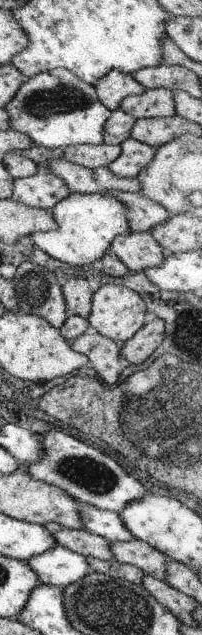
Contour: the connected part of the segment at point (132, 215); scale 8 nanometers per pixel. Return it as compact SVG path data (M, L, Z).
M111 191L109 193L126 204L126 219L133 233L149 233L154 226L167 222L167 219L171 217L168 210L165 210L160 204L145 195L121 191Z

